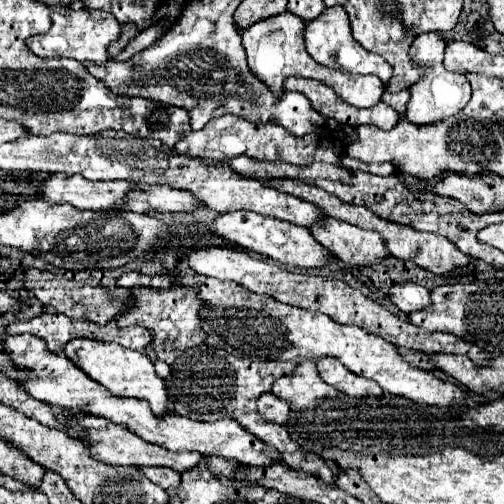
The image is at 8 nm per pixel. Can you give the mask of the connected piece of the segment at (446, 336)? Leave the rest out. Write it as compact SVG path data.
M221 246L191 248L187 252L187 260L189 260L189 266L197 274L219 278L219 280L233 280L233 282L239 282L241 286L249 288L251 292L273 296L283 304L303 308L303 310L309 310L309 312L327 314L331 320L335 320L339 324L353 324L353 326L363 328L369 334L377 334L393 346L403 346L403 348L419 350L419 352L425 352L425 354L431 354L431 352L465 354L477 366L485 366L493 360L493 356L487 354L483 348L477 348L475 344L471 344L463 338L457 338L449 332L423 332L423 328L407 322L403 316L395 316L395 314L387 312L377 302L361 296L359 290L353 290L345 282L339 282L339 280L333 280L333 278L303 274L303 272L289 272L285 266L281 266L277 262L257 260L257 258L251 258L247 252L241 252L237 248L221 248Z

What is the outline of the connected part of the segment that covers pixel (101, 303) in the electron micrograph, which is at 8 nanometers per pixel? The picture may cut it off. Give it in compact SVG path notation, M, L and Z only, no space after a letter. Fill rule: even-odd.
M27 268L25 270L23 288L31 296L35 296L43 306L51 306L51 308L55 308L57 312L61 312L69 318L83 318L83 320L89 320L89 322L95 322L95 324L107 324L109 320L113 320L113 316L121 314L123 308L125 308L121 302L111 300L107 296L105 288L99 288L99 286L93 288L93 286L81 284L81 282L75 282L75 280L61 278L61 276L51 274L51 272L41 272L37 268Z

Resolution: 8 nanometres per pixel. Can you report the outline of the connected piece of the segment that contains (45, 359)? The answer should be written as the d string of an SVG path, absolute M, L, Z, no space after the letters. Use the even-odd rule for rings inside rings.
M17 334L17 336L1 336L3 352L11 356L13 364L19 366L21 370L27 370L27 378L21 380L21 388L29 394L35 396L41 402L47 402L51 406L61 406L61 408L79 408L85 414L105 418L113 424L123 424L129 428L133 434L139 438L159 444L167 450L195 450L201 456L219 456L225 460L233 460L237 464L245 466L269 466L273 460L279 460L281 454L241 428L235 420L223 418L217 422L197 422L185 416L177 414L165 414L165 416L153 416L149 404L145 400L133 400L133 398L119 398L113 396L107 388L91 380L85 372L81 372L65 354L53 354L45 348L45 340L33 336L33 334Z

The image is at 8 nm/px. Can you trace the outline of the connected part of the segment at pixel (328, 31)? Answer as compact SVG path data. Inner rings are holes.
M341 6L327 8L327 12L323 12L321 16L317 16L317 20L305 26L305 44L307 44L307 52L311 54L311 58L327 68L341 70L341 72L353 72L353 74L375 74L381 78L383 84L387 84L391 78L393 68L389 68L389 64L381 60L379 54L367 52L361 44L353 40L349 18L345 16L345 8Z

